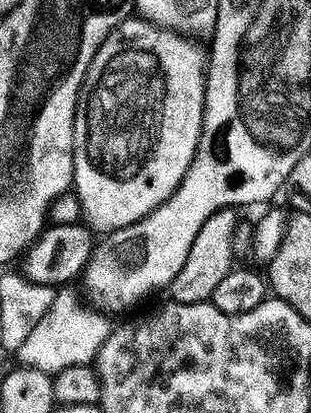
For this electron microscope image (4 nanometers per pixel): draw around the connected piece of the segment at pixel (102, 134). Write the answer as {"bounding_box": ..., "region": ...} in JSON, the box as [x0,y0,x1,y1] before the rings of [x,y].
{"bounding_box":[72,16,207,236],"region":[[[130,16],[124,22],[112,30],[103,40],[103,44],[95,52],[91,64],[85,73],[85,79],[81,82],[81,91],[77,97],[77,107],[75,108],[75,120],[73,121],[73,185],[72,193],[76,194],[81,205],[81,217],[84,225],[98,235],[104,236],[112,230],[127,228],[135,224],[143,216],[147,216],[159,204],[163,204],[179,188],[187,168],[197,151],[199,136],[201,135],[201,125],[205,115],[205,76],[207,73],[207,58],[200,50],[196,41],[190,40],[177,34],[174,30],[163,30],[156,26],[154,22],[146,22],[140,16]]]}

